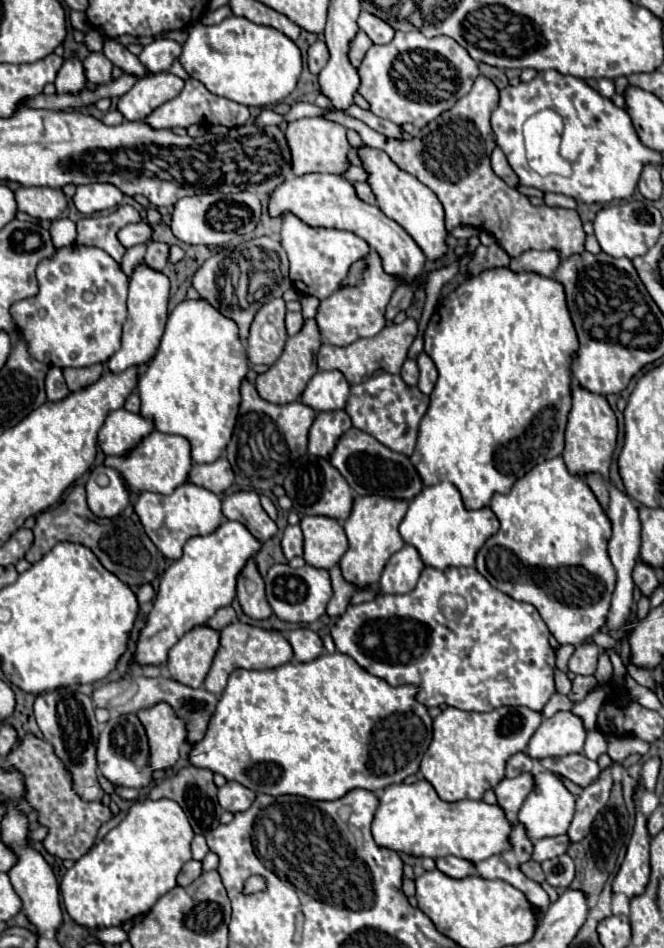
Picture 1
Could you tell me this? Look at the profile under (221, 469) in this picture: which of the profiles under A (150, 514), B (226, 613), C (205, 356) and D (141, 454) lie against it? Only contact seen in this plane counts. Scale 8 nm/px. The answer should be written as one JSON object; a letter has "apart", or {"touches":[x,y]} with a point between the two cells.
{"A":{"touches":[205,488]},"B":"apart","C":{"touches":[208,462]},"D":{"touches":[189,474]}}

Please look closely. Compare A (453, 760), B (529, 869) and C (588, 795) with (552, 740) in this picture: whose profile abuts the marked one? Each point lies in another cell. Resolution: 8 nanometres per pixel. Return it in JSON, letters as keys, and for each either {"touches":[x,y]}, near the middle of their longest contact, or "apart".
{"A":{"touches":[533,734]},"B":"apart","C":"apart"}

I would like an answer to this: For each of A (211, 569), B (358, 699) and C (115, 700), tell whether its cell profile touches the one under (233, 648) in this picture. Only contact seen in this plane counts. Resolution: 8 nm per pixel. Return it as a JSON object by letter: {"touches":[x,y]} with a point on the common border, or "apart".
{"A":"apart","B":{"touches":[252,669]},"C":{"touches":[209,691]}}

